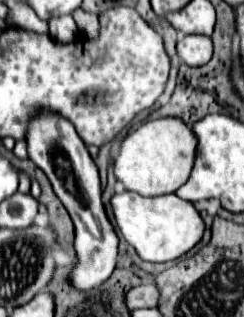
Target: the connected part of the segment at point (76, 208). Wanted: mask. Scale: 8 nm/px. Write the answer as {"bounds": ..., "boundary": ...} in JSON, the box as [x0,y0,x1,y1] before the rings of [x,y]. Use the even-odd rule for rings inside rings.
{"bounds":[26,113,118,291],"boundary":[[[40,113],[38,117],[34,117],[30,121],[26,141],[28,157],[46,173],[54,187],[54,193],[68,209],[76,227],[74,247],[78,253],[78,263],[70,275],[72,285],[82,291],[102,285],[102,281],[106,281],[106,277],[110,277],[116,267],[118,235],[102,205],[102,187],[96,163],[92,161],[84,141],[78,137],[74,125],[54,113]]]}

